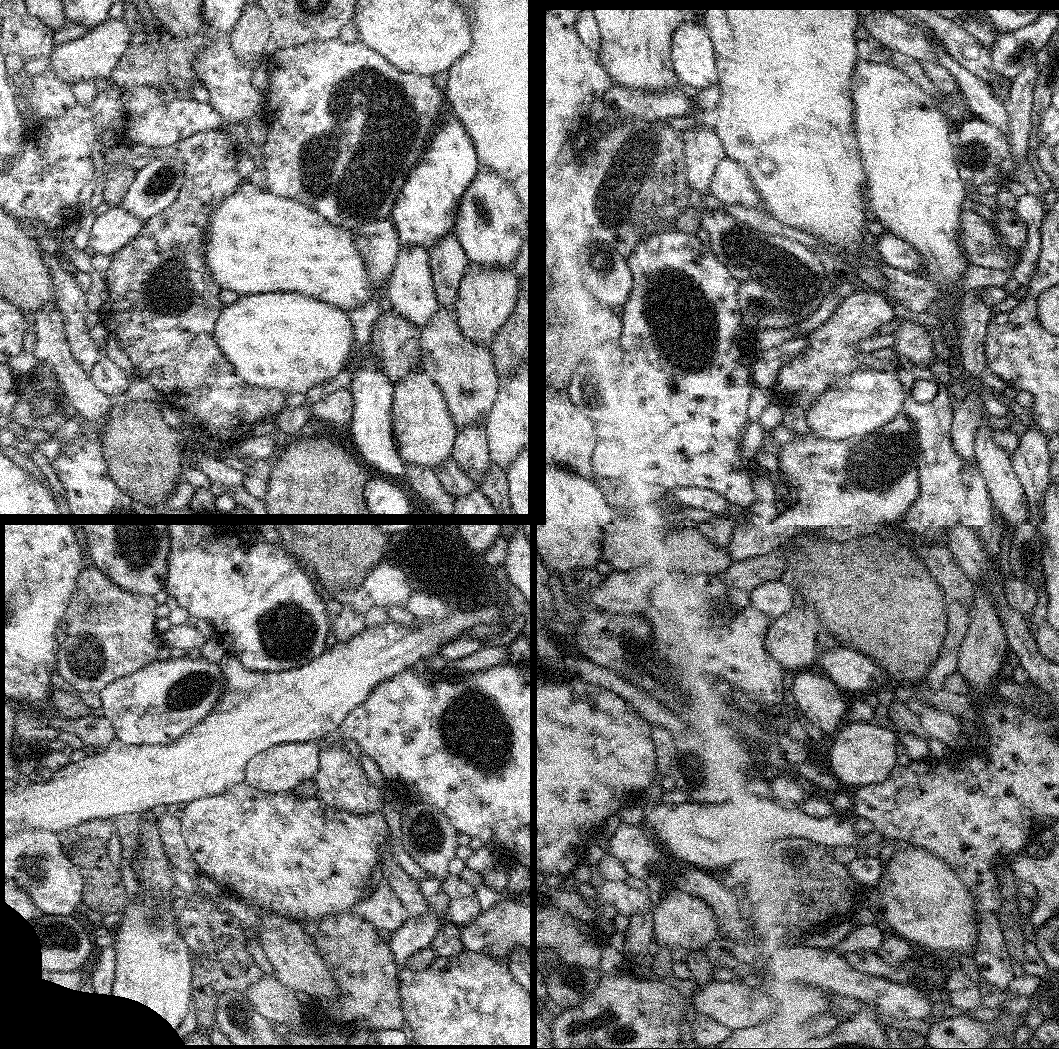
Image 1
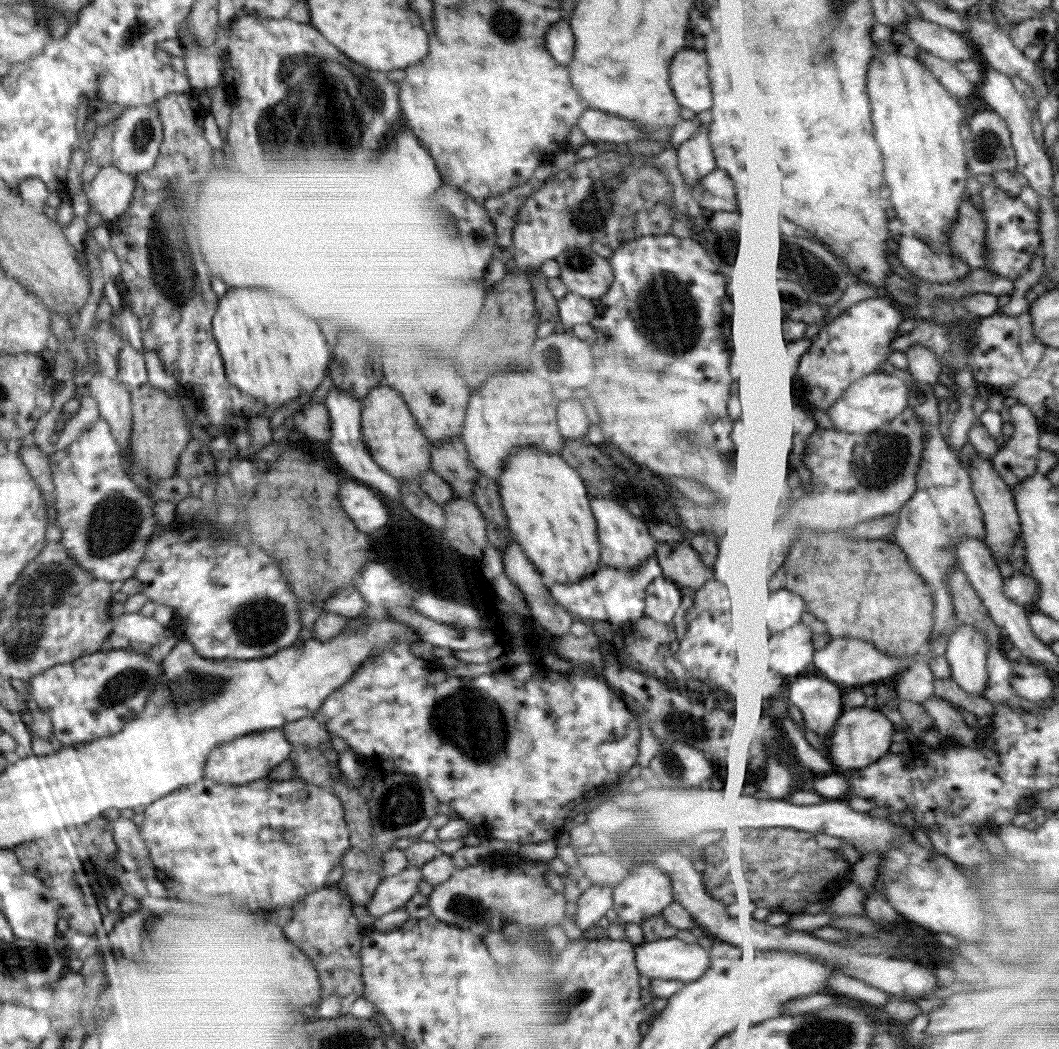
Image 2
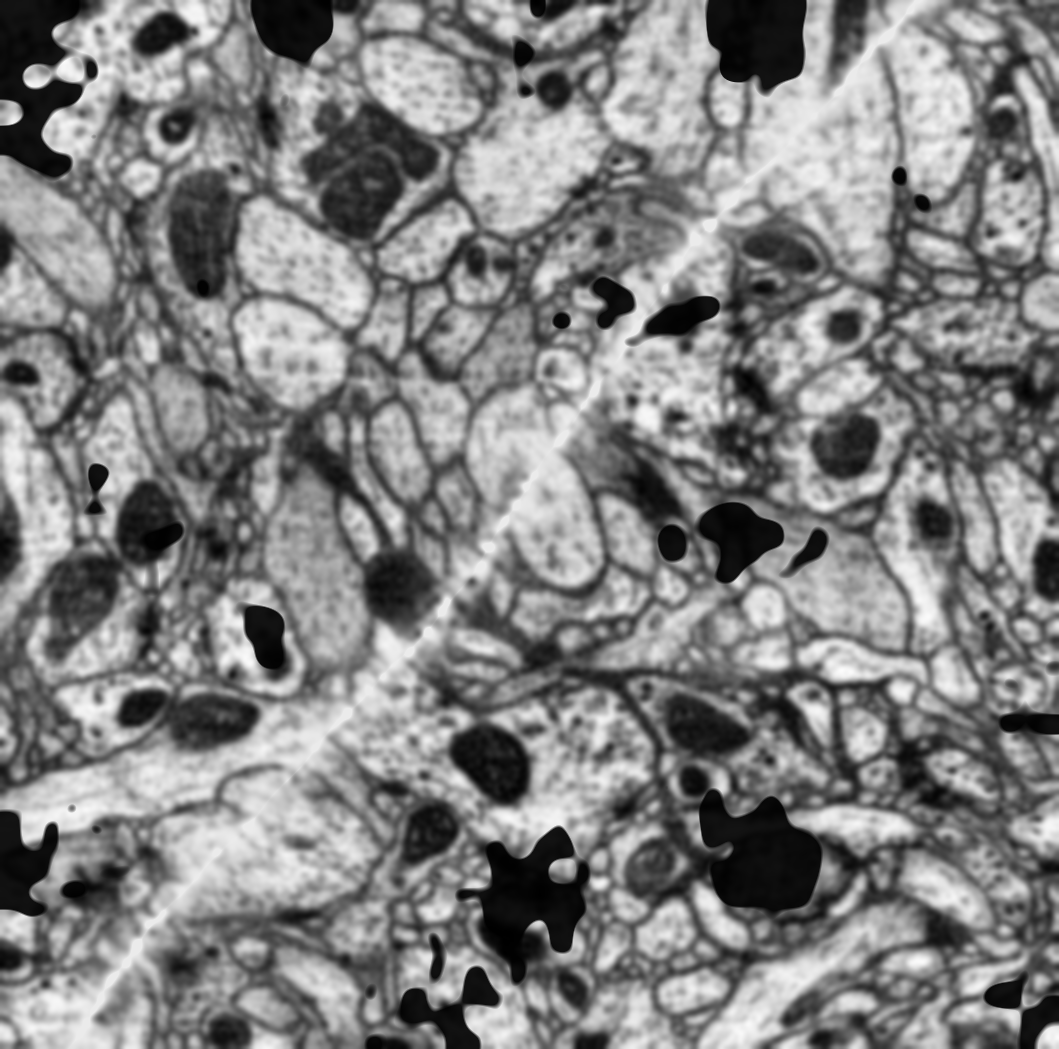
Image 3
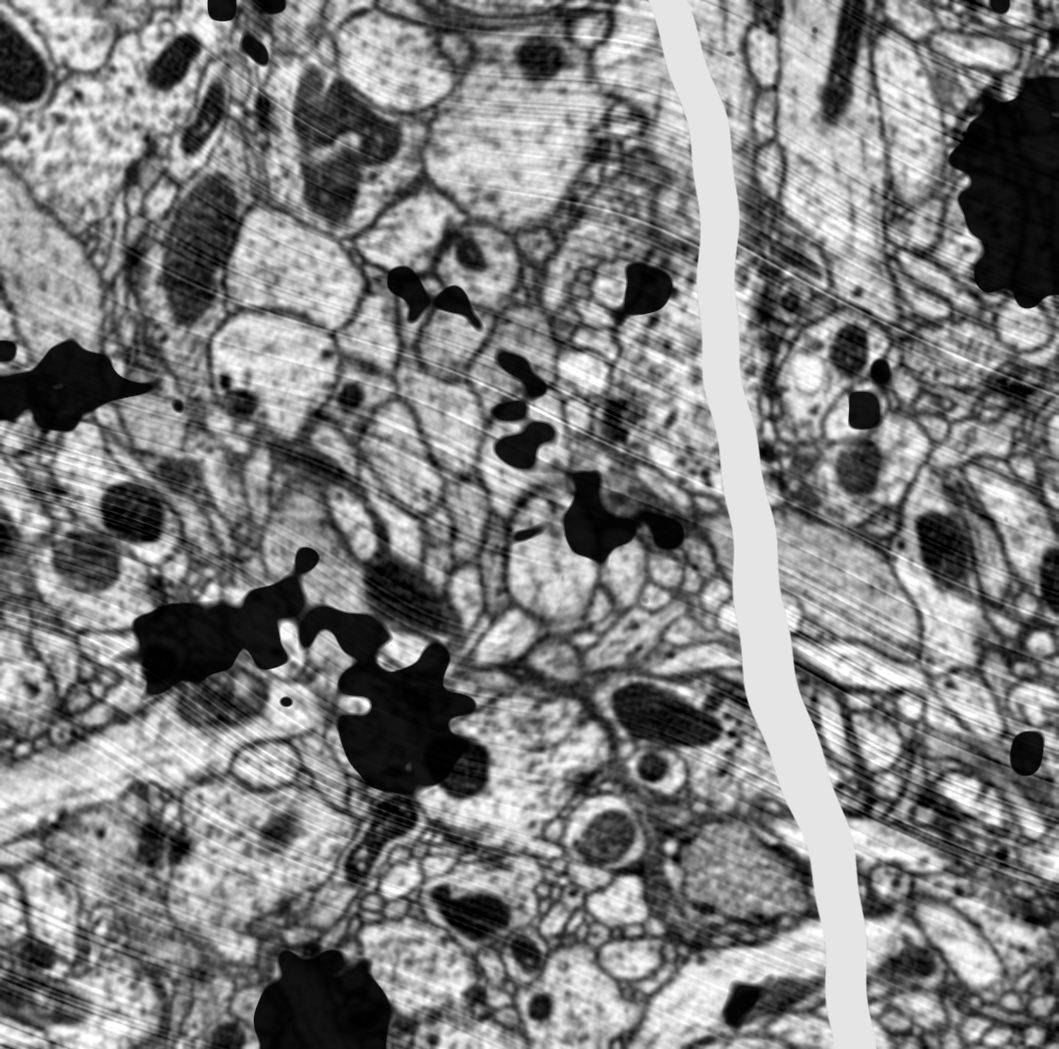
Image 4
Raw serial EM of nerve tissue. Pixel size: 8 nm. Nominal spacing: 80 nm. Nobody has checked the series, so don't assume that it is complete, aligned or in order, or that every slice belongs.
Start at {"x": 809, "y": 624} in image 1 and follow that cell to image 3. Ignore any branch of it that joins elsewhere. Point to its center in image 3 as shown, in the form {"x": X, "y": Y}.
{"x": 776, "y": 652}

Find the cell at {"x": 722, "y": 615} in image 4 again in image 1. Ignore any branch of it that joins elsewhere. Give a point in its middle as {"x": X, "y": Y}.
{"x": 772, "y": 598}

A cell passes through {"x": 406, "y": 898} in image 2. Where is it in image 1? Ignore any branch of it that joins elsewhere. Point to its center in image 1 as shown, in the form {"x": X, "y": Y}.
{"x": 418, "y": 934}

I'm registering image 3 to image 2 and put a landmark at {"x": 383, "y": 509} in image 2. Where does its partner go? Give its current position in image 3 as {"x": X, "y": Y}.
{"x": 383, "y": 533}

